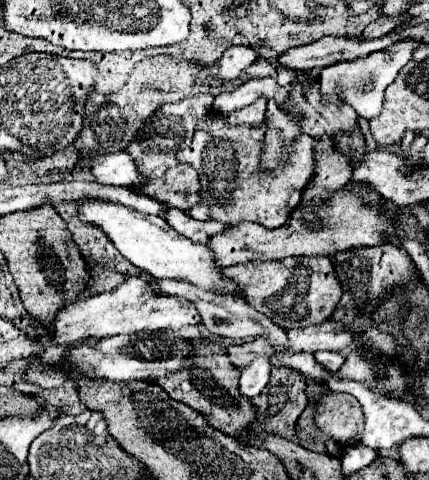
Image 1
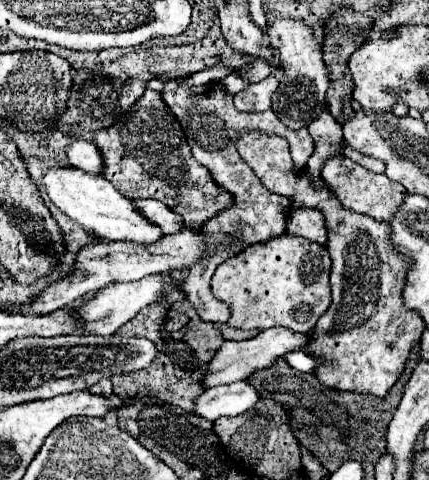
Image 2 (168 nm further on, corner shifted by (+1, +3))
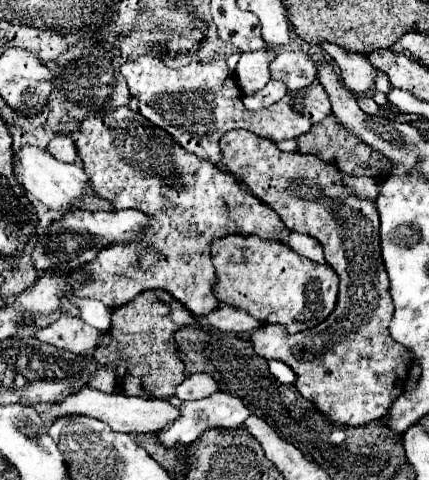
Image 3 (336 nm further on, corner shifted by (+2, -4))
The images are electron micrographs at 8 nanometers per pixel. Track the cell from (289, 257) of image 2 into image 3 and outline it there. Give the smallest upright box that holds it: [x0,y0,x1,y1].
[212,235,338,335]

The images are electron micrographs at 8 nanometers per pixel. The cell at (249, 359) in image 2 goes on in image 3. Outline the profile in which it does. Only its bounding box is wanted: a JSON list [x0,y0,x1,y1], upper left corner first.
[176,375,216,401]

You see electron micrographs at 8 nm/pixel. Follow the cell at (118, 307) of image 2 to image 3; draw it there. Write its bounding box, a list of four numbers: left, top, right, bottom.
[36,317,100,353]

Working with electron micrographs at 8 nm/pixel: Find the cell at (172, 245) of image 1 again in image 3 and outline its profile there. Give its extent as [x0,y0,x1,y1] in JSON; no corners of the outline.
[14,145,94,215]

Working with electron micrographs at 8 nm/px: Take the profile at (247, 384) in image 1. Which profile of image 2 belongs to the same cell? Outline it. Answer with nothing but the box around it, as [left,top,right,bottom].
[195,382,257,422]

